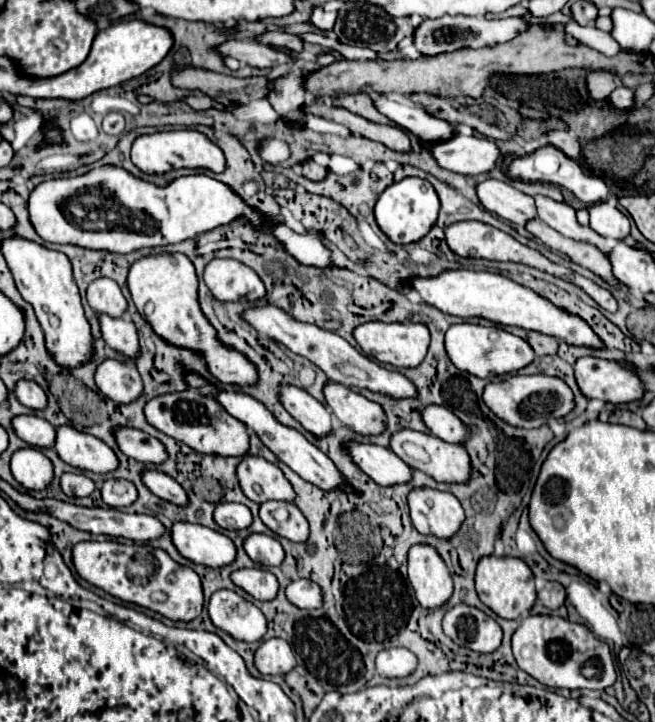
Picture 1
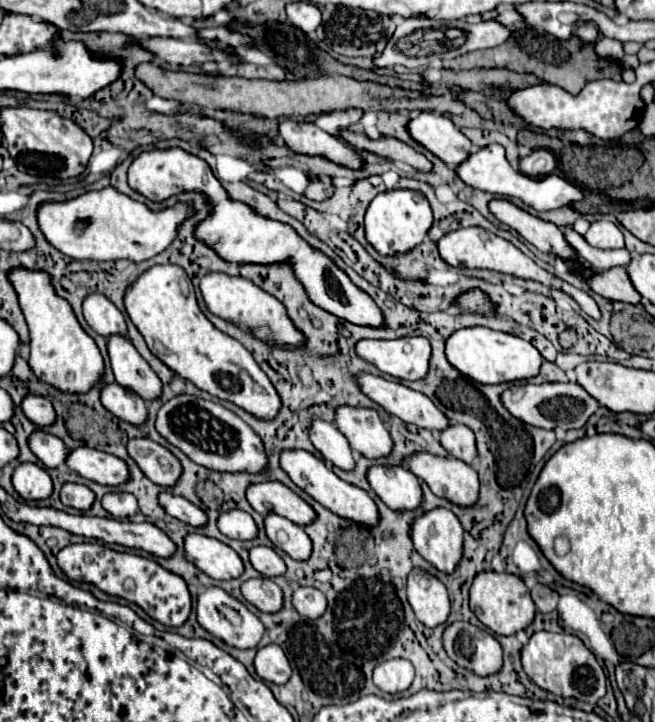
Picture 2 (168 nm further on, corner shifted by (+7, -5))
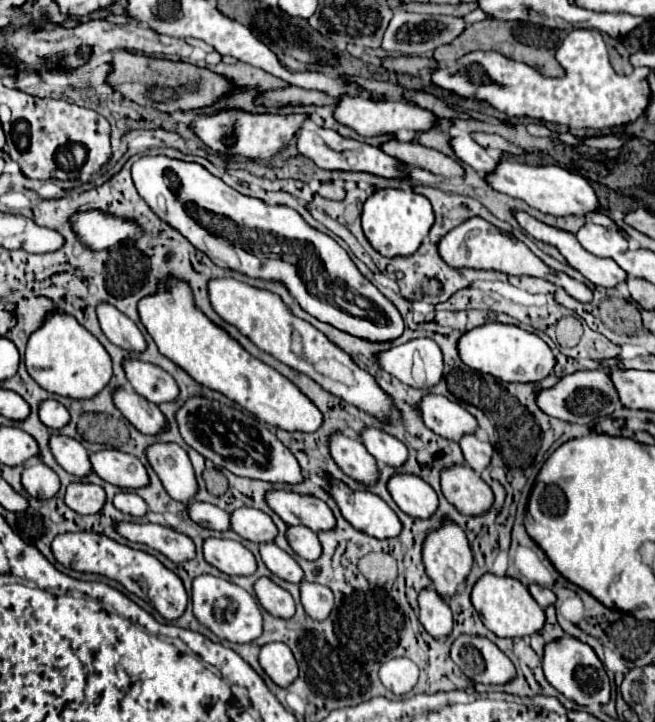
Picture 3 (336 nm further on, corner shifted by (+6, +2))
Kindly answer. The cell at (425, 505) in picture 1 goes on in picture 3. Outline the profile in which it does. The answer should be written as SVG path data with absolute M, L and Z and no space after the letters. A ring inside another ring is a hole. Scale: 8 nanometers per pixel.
M445 517L441 527L427 533L427 537L423 541L423 563L425 563L427 575L431 577L437 593L441 593L441 597L449 599L457 591L457 587L465 581L465 577L469 575L469 569L473 565L473 555L471 555L471 547L465 537L465 531L457 523L453 523L451 519Z

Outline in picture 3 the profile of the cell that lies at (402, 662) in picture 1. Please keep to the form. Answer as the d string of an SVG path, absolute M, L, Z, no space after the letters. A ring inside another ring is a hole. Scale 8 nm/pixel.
M395 657L389 659L381 665L379 669L379 679L381 683L393 691L395 695L405 695L409 693L419 677L419 669L417 665L413 665L413 661L409 661L407 657Z

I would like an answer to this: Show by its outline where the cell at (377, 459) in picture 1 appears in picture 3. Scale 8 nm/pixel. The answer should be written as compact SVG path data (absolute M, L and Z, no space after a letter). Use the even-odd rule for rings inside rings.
M395 473L387 481L387 491L403 513L427 519L437 509L437 493L419 475Z

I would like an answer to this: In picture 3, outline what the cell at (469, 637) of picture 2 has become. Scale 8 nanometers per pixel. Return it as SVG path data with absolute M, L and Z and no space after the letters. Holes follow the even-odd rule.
M461 633L451 645L451 659L477 683L503 685L515 677L515 667L509 657L487 637Z

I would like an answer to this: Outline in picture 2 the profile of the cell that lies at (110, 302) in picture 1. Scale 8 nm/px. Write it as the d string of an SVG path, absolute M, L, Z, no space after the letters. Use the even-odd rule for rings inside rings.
M90 294L84 300L84 318L88 326L104 338L110 338L114 334L128 336L122 312L102 294Z

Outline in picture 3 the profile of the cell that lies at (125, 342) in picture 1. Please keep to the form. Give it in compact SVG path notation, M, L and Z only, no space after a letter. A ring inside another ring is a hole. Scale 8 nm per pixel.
M125 359L123 369L133 389L155 405L173 401L179 395L179 389L173 377L153 363L145 363L139 359Z

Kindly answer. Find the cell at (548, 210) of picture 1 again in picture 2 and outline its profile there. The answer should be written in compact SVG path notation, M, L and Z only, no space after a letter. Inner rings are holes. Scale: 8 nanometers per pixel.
M568 226L566 230L566 240L572 248L578 250L578 254L592 264L598 270L608 270L614 266L628 266L628 260L632 258L628 250L600 250L600 248L592 248L580 234L572 232L572 226Z

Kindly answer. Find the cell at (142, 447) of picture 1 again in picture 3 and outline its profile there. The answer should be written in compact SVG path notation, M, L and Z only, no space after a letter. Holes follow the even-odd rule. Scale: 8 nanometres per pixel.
M153 443L145 449L145 455L165 491L175 501L183 503L197 493L193 465L185 449L181 449L177 443Z

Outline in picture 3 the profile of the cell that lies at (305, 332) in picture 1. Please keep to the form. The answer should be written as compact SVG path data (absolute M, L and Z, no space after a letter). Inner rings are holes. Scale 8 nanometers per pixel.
M423 395L419 401L419 413L423 423L441 437L459 441L465 433L477 431L477 421L461 405L441 395Z

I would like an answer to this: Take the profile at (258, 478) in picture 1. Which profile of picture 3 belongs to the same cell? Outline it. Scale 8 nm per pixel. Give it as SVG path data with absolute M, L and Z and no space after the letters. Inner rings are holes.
M271 489L265 493L265 501L287 525L305 525L315 533L333 529L335 525L331 509L317 497L299 495L285 489Z

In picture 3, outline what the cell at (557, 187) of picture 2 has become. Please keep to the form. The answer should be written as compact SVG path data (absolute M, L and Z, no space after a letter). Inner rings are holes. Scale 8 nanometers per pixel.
M501 159L497 163L497 167L485 175L485 181L491 189L495 189L499 193L507 193L517 199L523 199L527 205L539 209L541 213L549 213L549 215L581 213L589 219L599 205L589 181L583 175L571 173L559 165L535 165L533 167L533 165L523 165L517 161Z

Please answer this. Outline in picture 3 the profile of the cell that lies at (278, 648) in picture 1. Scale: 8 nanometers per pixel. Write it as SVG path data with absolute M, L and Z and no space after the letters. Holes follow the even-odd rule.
M267 643L261 647L259 663L263 671L279 685L287 687L297 679L297 661L285 643Z

